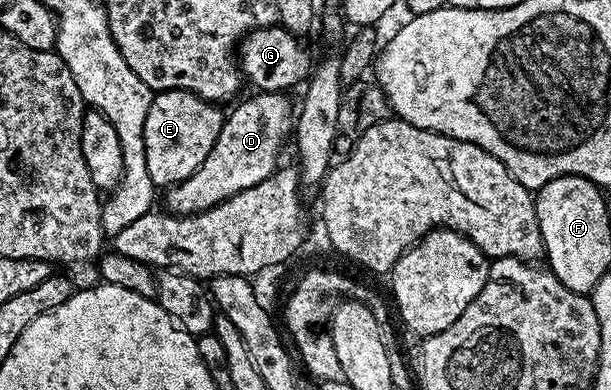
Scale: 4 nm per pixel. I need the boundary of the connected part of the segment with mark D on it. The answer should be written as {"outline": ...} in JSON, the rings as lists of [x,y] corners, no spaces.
{"outline":[[[253,93],[233,112],[228,112],[222,122],[221,132],[203,165],[191,173],[183,182],[164,192],[164,210],[170,215],[198,215],[225,199],[259,185],[268,175],[278,170],[277,158],[281,155],[281,146],[285,143],[285,134],[295,127],[295,111],[289,108],[286,96],[281,93]]]}

